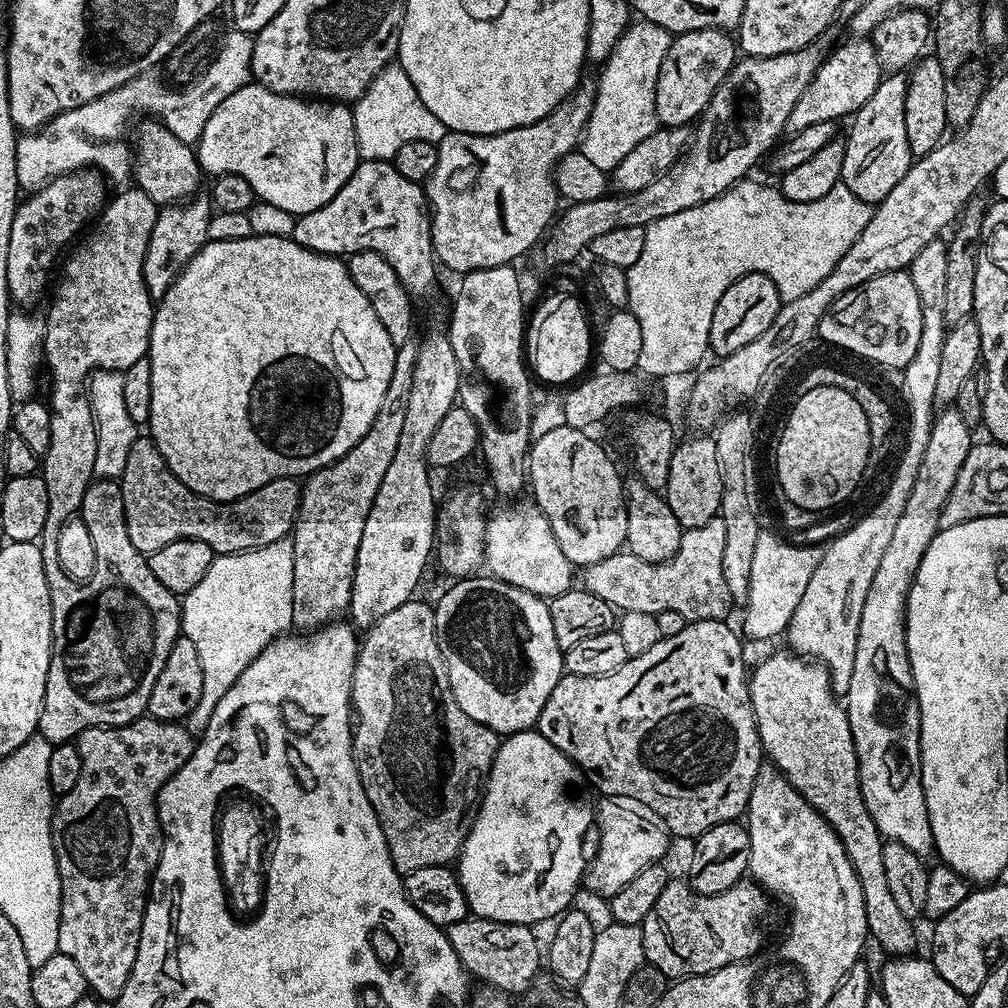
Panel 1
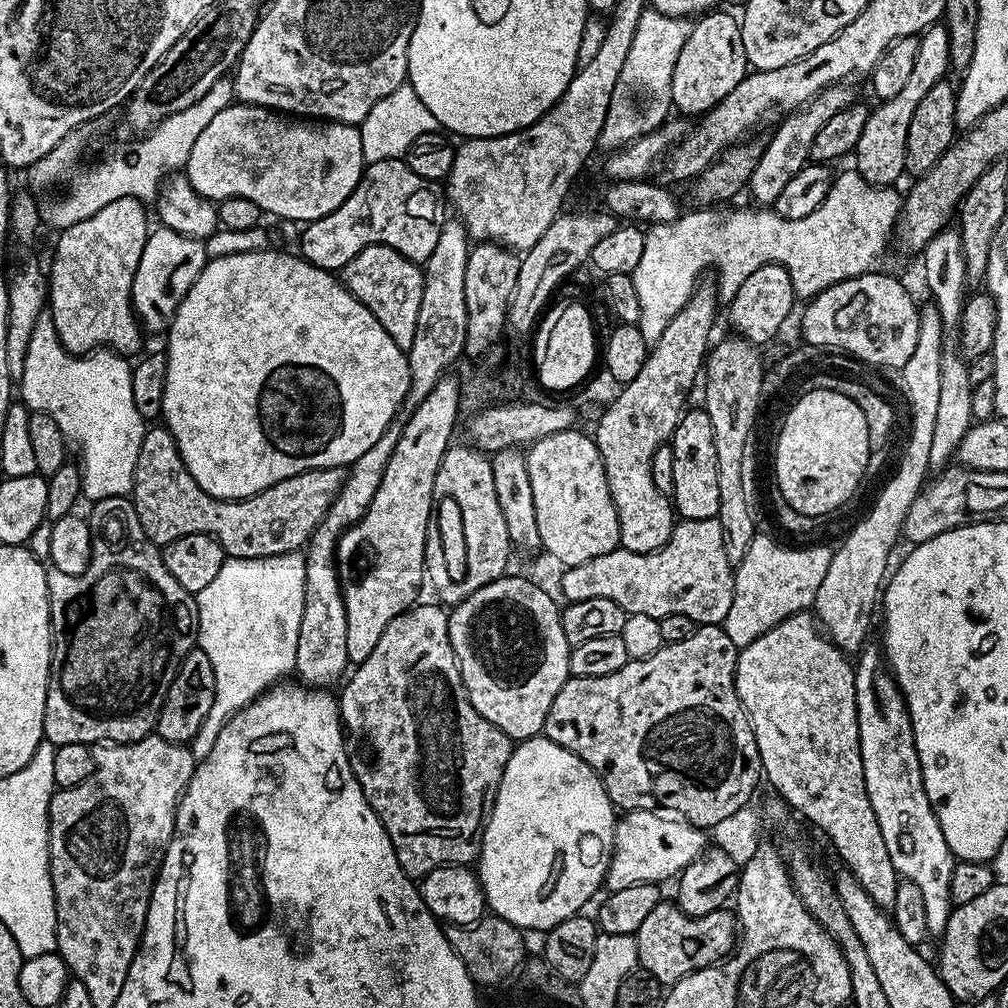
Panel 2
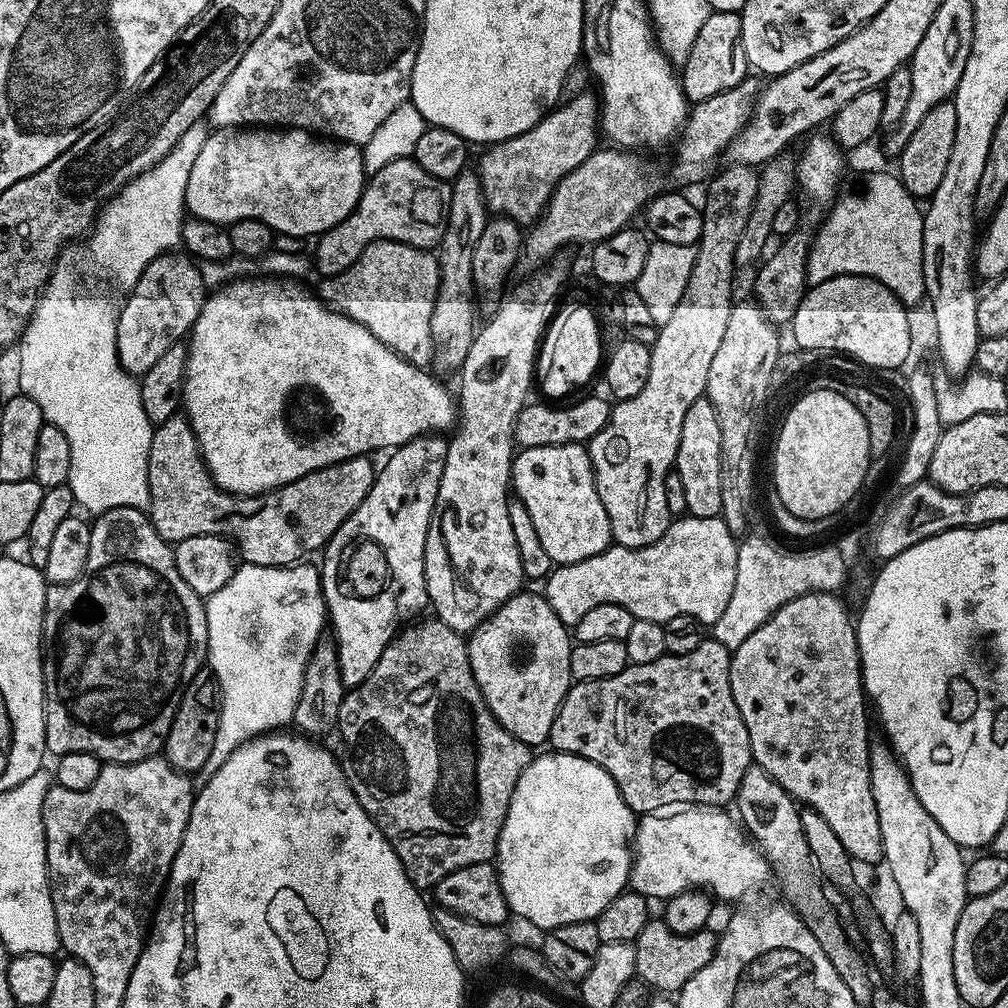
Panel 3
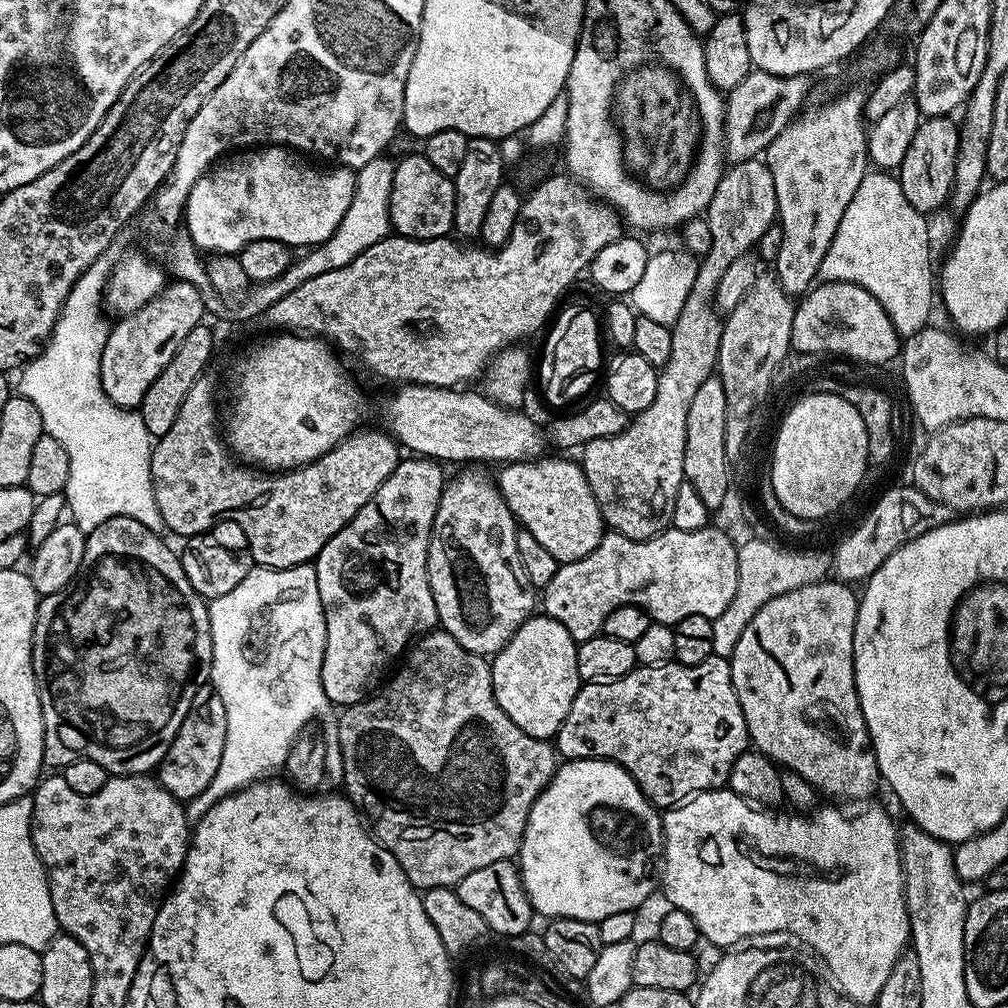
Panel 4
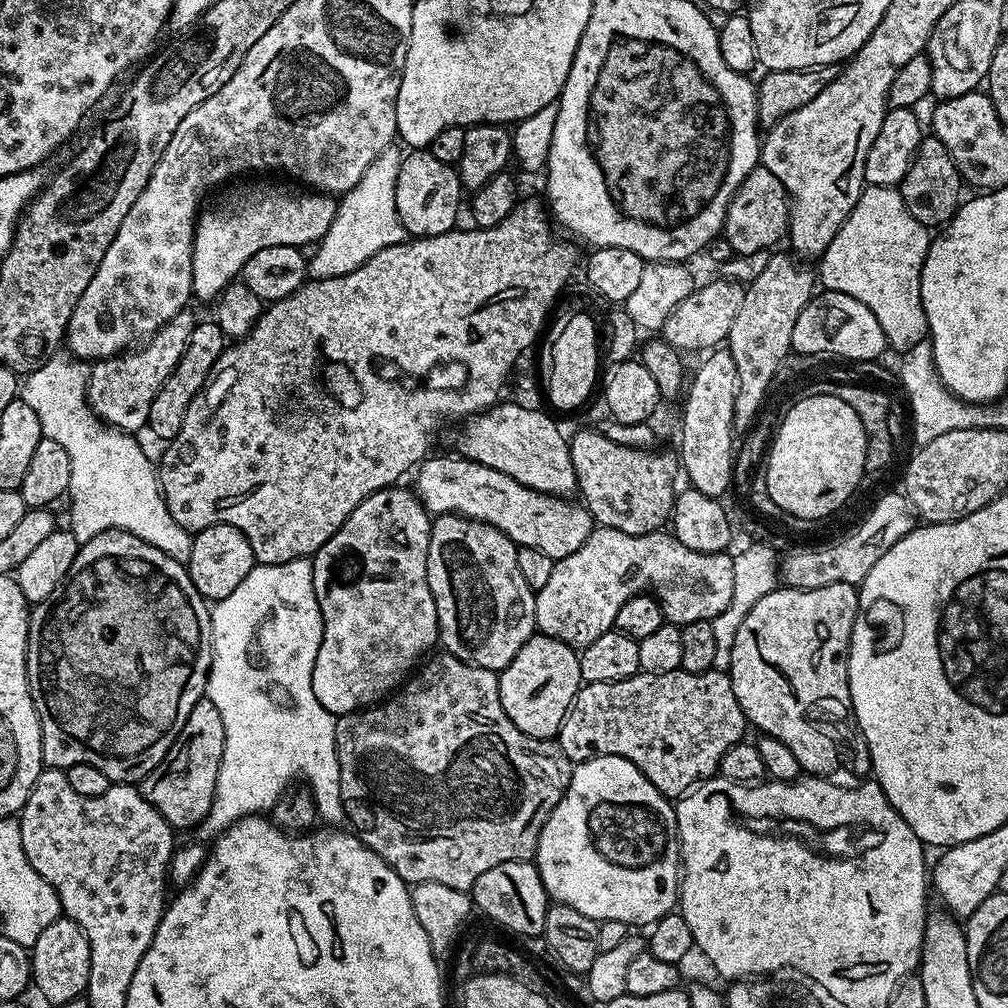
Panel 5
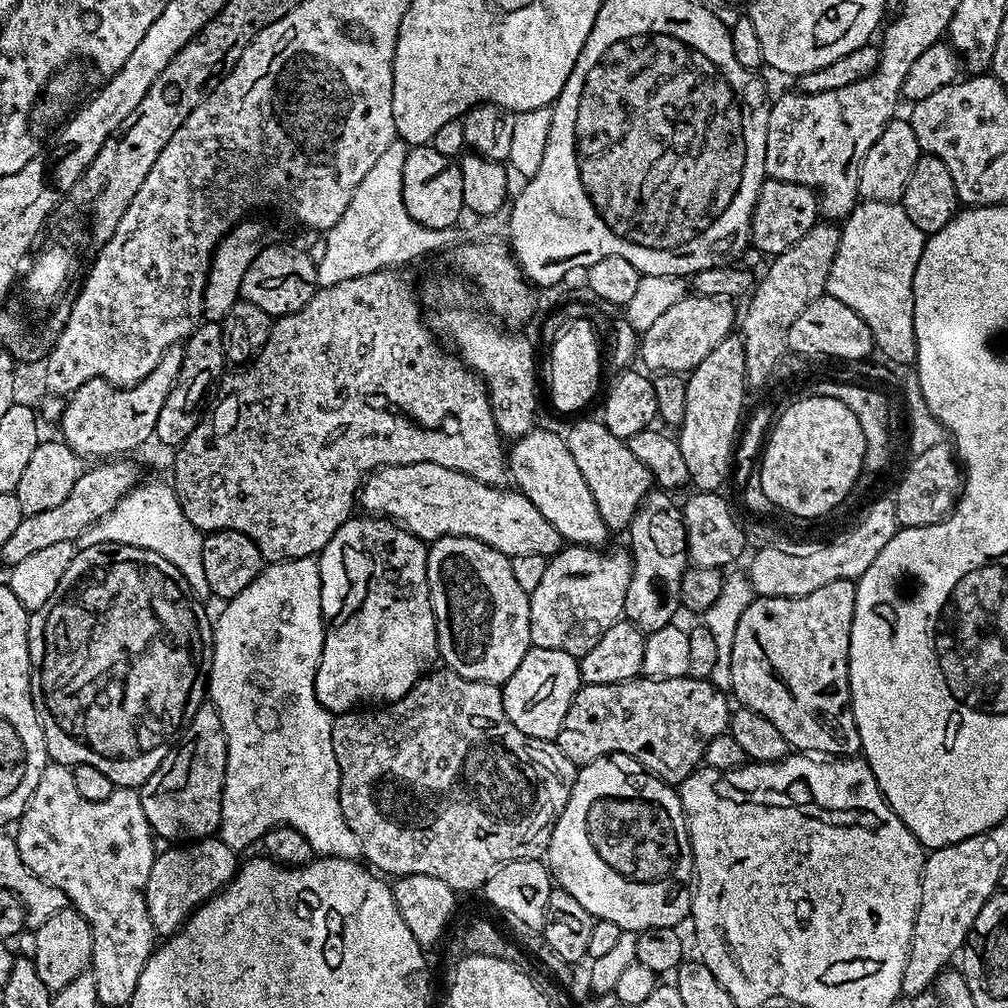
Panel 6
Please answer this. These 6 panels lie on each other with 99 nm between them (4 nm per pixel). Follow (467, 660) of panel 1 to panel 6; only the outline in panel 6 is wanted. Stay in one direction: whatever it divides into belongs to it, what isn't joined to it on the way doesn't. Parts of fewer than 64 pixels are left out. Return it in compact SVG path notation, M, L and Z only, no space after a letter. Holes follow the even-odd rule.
M549 648L528 649L526 658L518 662L518 670L502 685L506 718L530 738L555 741L562 730L566 710L570 710L576 691L581 688L579 659L562 650Z

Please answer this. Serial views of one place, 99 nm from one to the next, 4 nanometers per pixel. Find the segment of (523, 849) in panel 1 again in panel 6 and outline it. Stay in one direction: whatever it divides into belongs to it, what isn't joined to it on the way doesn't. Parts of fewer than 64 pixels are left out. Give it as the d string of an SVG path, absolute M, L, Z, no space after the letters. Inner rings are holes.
M600 756L597 760L592 760L590 763L583 765L577 771L576 780L572 783L572 789L570 790L570 798L566 802L566 806L552 831L552 837L548 843L548 851L546 853L546 863L551 871L553 881L559 887L564 888L566 894L571 894L596 920L614 922L614 926L618 926L623 931L637 934L651 928L676 928L680 926L683 920L685 923L689 919L692 911L692 898L686 892L684 896L684 887L687 884L689 887L694 880L692 847L688 837L688 820L682 810L680 793L673 785L666 783L659 776L654 776L652 773L643 770L637 770L635 767L632 767L633 769L623 768L619 762L621 763L616 758Z

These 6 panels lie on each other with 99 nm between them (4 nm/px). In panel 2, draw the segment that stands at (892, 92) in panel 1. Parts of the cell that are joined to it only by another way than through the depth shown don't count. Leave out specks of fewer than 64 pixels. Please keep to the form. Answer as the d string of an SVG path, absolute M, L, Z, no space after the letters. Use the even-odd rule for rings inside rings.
M937 22L919 37L918 62L914 62L914 70L910 79L894 98L881 100L871 109L866 118L866 127L862 130L862 138L858 138L858 146L854 153L855 171L868 184L892 186L899 176L905 175L904 159L906 158L906 134L910 134L910 120L914 118L914 110L918 110L918 102L926 98L926 90L945 79L950 72L950 38L943 23Z

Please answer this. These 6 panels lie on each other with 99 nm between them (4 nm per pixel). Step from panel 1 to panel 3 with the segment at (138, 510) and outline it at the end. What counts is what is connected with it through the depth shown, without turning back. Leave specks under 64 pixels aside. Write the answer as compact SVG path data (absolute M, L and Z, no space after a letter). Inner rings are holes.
M177 414L166 418L166 422L155 425L152 429L146 511L154 530L158 530L164 540L179 542L195 536L223 536L231 538L235 544L236 539L235 547L243 563L283 568L303 561L307 552L319 553L327 545L328 539L336 533L338 526L342 526L342 522L350 518L352 511L366 498L370 486L376 481L377 469L374 464L372 468L370 461L368 456L355 456L353 460L343 460L328 468L320 468L317 472L306 474L273 491L261 492L259 496L234 496L214 482L200 456L200 447L187 416Z

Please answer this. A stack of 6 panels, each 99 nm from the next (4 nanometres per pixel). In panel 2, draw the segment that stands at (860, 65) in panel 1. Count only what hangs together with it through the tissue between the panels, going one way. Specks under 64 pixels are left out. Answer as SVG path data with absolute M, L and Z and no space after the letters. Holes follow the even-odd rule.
M848 86L827 88L803 108L781 119L784 121L777 126L776 133L768 140L768 145L766 143L763 145L758 166L754 166L754 174L750 174L746 185L747 191L749 193L752 191L753 198L757 200L755 201L757 205L775 205L778 194L782 194L782 190L786 187L786 182L790 182L790 178L794 178L794 174L798 174L798 170L802 170L804 165L809 163L810 146L814 144L814 138L818 138L818 130L822 130L822 126L826 126L826 122L830 122L830 118L834 118L838 110L853 104L854 96L851 90L844 87Z

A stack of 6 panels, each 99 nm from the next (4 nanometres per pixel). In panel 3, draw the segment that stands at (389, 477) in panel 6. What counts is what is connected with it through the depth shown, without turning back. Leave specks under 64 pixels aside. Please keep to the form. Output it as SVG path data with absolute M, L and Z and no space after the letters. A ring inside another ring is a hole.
M563 444L520 448L512 462L510 488L515 499L521 500L526 510L530 510L530 518L534 518L534 530L538 532L539 541L552 559L553 565L582 562L594 554L604 552L613 543L610 518L606 518L606 506L602 506L602 498L598 498L594 470L585 445Z

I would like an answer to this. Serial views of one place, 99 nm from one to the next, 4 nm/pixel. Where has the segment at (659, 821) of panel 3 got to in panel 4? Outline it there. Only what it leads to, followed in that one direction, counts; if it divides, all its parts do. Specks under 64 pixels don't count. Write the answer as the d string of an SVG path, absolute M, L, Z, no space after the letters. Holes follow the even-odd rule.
M711 788L708 792L699 792L696 796L690 796L687 800L667 809L663 813L664 821L664 869L660 872L660 880L664 883L664 896L673 908L680 908L690 918L694 918L694 926L698 926L701 937L705 941L728 950L739 940L747 936L764 936L767 932L789 932L797 936L804 944L809 944L818 955L824 959L828 967L827 975L834 981L835 987L843 995L855 1002L858 1006L875 1005L882 985L886 983L887 976L894 962L909 947L912 927L908 921L908 907L904 901L904 867L900 861L900 832L896 824L880 808L868 808L857 816L847 816L836 808L817 807L808 814L793 814L788 810L780 810L775 816L775 811L761 810L757 805L744 800L738 794L734 794L731 788Z

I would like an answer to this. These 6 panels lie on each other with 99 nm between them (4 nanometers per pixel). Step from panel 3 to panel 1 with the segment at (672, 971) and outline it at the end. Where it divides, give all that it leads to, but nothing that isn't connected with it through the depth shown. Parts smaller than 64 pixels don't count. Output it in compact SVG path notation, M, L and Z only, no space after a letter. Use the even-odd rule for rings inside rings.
M745 878L730 886L730 890L722 890L722 894L707 896L698 894L691 884L680 880L669 879L666 890L662 890L662 895L658 897L658 902L654 902L642 925L645 961L660 970L669 981L683 980L685 976L704 976L739 960L750 960L765 947L764 935L768 932L772 904L768 901L771 900L769 893L759 884Z

